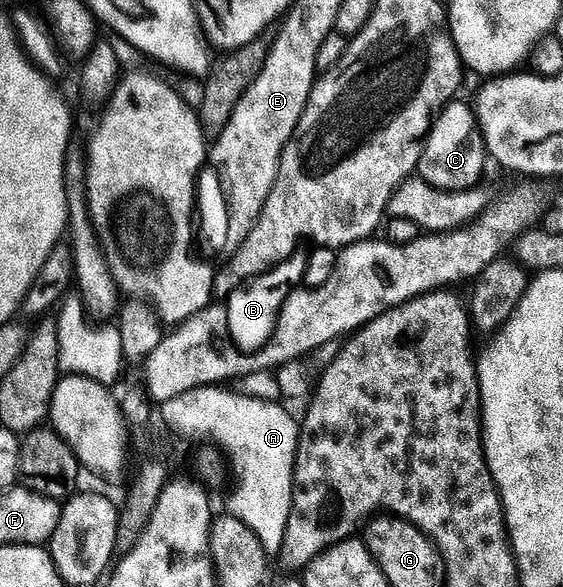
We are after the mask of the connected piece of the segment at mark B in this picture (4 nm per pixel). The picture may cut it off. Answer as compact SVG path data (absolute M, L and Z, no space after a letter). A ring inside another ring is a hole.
M296 250L282 264L241 284L226 300L230 339L242 353L260 351L274 337L278 316L289 296L303 285L308 266L306 250Z

